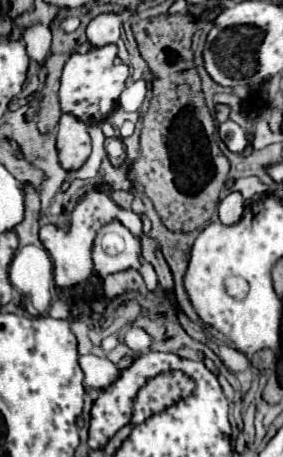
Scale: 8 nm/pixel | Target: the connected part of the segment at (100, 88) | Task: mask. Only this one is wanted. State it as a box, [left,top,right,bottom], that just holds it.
[59,47,129,123]

